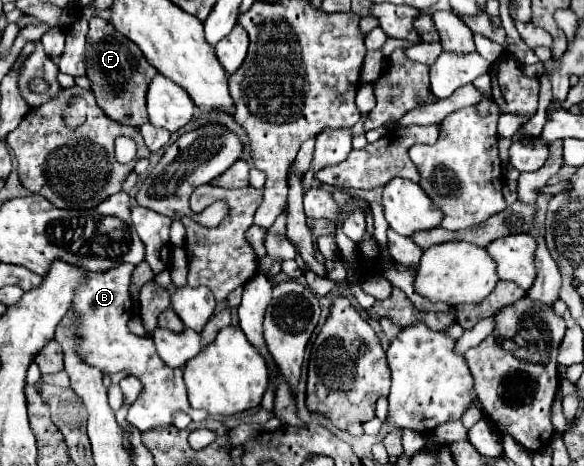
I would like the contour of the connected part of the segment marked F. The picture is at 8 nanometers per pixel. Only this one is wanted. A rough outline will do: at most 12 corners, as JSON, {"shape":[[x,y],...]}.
{"shape":[[92,17],[86,77],[116,123],[148,121],[158,73],[102,17]]}

